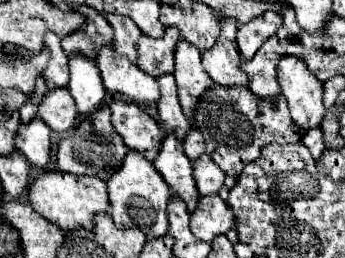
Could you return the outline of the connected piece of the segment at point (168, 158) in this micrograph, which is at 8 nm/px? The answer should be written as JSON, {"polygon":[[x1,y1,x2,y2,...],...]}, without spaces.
{"polygon":[[169,132,163,138,163,146,159,148,159,154,157,154,153,166,163,176,163,180,171,188,171,192,177,194,179,198,183,198,187,204,187,210,193,212,197,206,197,200,199,200,199,192,197,192,197,186,193,180,191,160,185,156,175,134]]}

